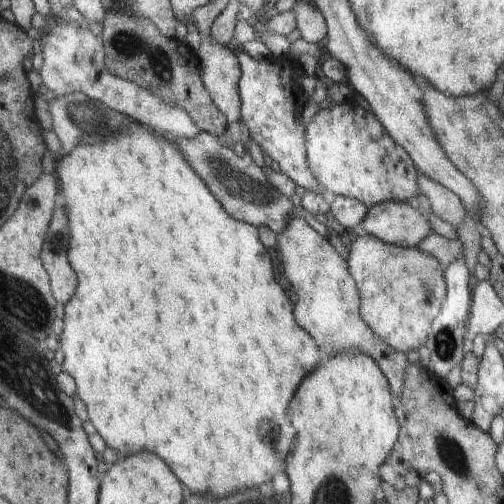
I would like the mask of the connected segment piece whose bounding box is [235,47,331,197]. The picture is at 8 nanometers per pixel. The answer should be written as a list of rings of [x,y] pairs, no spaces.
[[[235,47],[238,62],[241,65],[241,80],[239,91],[241,92],[243,122],[252,134],[254,140],[264,154],[270,156],[281,172],[291,178],[298,186],[306,191],[324,194],[330,197],[317,181],[317,177],[306,166],[308,148],[304,148],[304,128],[300,126],[302,120],[302,104],[304,94],[294,92],[300,88],[298,83],[302,80],[302,70],[295,61],[288,61],[284,66],[280,65],[271,55],[266,60],[257,60],[250,57],[248,53]]]

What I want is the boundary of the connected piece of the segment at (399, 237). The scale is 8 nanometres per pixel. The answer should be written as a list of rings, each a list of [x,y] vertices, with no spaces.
[[[386,201],[370,206],[362,228],[389,245],[416,248],[429,236],[430,223],[415,204]]]

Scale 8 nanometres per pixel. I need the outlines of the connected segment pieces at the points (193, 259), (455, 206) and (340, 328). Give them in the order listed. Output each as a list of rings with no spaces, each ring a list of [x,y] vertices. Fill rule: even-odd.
[[[130,128],[130,132],[116,142],[106,142],[104,146],[82,144],[60,160],[56,172],[58,178],[62,178],[62,194],[66,198],[66,210],[70,210],[70,222],[74,222],[74,250],[70,250],[70,262],[74,262],[78,278],[82,278],[78,298],[66,304],[64,370],[74,378],[78,398],[86,404],[88,418],[106,446],[120,456],[138,450],[158,454],[164,462],[170,462],[174,474],[182,478],[182,484],[190,488],[192,494],[210,494],[214,498],[226,498],[240,490],[256,488],[284,472],[286,458],[296,446],[296,430],[288,418],[288,404],[304,376],[318,368],[320,356],[316,342],[296,324],[292,304],[272,274],[272,260],[260,240],[256,240],[256,228],[230,218],[188,166],[182,152],[172,142],[146,128]]]
[[[426,175],[419,178],[419,187],[428,198],[432,212],[457,230],[467,216],[458,195]]]
[[[296,215],[288,224],[284,231],[277,234],[284,274],[288,280],[292,278],[290,284],[298,296],[298,322],[302,322],[302,326],[306,326],[306,330],[310,330],[310,334],[318,338],[318,346],[322,346],[322,360],[326,362],[332,354],[342,350],[346,350],[348,354],[370,354],[370,358],[374,358],[374,362],[378,362],[378,366],[386,370],[386,378],[390,378],[390,386],[394,386],[394,396],[401,398],[403,390],[406,390],[407,367],[410,363],[404,353],[394,350],[382,342],[381,338],[376,338],[360,318],[360,298],[353,276],[348,274],[349,266],[336,254],[334,246],[328,244],[326,238],[322,238],[315,229],[312,230],[303,218]],[[316,308],[320,308],[320,312],[324,308],[326,316],[316,316]]]

